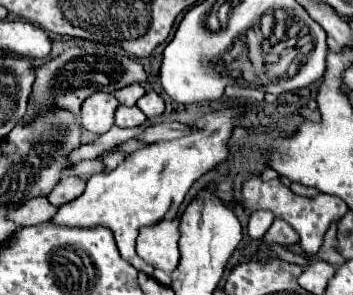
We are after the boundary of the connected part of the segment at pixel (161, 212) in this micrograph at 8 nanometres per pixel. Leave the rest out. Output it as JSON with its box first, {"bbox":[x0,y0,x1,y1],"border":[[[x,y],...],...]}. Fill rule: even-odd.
{"bbox":[49,109,241,275],"border":[[[223,109],[197,119],[193,123],[195,129],[187,137],[137,149],[111,173],[93,175],[87,181],[83,195],[61,205],[49,223],[83,229],[103,225],[111,229],[123,259],[127,259],[135,269],[143,271],[145,275],[151,275],[153,267],[145,267],[145,263],[135,253],[135,237],[139,227],[155,225],[157,221],[169,221],[177,215],[179,205],[183,203],[189,187],[205,171],[227,159],[227,139],[231,137],[231,129],[239,121],[239,115],[241,109]]]}

